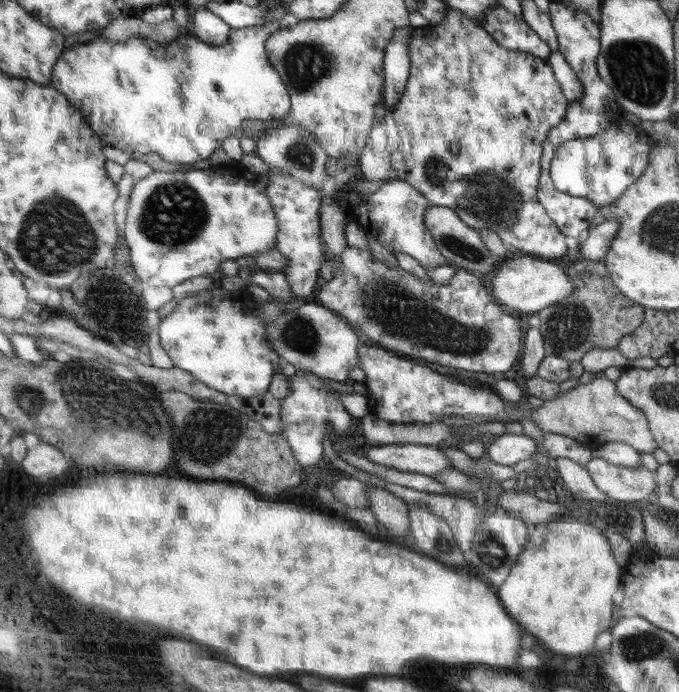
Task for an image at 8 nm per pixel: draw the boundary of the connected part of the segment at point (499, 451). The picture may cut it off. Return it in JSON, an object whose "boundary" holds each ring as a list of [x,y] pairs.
{"boundary":[[[504,433],[488,446],[488,454],[492,461],[512,467],[520,460],[536,458],[539,448],[538,442],[526,435]]]}

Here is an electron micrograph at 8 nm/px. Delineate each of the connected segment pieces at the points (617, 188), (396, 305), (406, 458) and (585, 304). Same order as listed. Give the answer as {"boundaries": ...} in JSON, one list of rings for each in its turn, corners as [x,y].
{"boundaries":[[[[616,123],[596,136],[560,145],[551,162],[551,178],[555,186],[566,194],[590,199],[598,207],[611,205],[646,170],[653,143],[640,126]]],[[[348,246],[339,254],[341,267],[333,273],[330,281],[322,281],[316,289],[314,300],[328,310],[336,312],[360,332],[367,343],[392,351],[412,360],[423,360],[440,366],[450,366],[456,370],[474,370],[474,372],[506,372],[520,356],[522,328],[518,316],[508,316],[500,303],[490,302],[489,286],[470,274],[468,270],[456,268],[448,284],[441,285],[425,281],[410,274],[400,265],[388,266],[373,257],[367,250]]],[[[421,444],[368,445],[366,459],[400,472],[414,472],[431,477],[452,468],[440,447]]],[[[584,259],[569,264],[566,273],[575,286],[573,293],[555,305],[541,310],[538,316],[546,352],[573,362],[580,361],[592,348],[617,348],[624,337],[643,325],[646,310],[615,285],[603,261]]]]}

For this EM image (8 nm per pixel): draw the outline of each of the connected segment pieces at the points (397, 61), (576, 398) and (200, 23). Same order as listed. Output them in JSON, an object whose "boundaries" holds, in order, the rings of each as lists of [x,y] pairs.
{"boundaries":[[[[408,25],[395,30],[394,36],[386,46],[386,56],[383,61],[383,71],[387,75],[385,81],[384,104],[389,112],[406,92],[407,81],[411,74],[411,42],[413,27]]],[[[592,378],[588,384],[580,384],[568,391],[560,391],[559,395],[552,400],[545,400],[539,408],[535,408],[530,414],[532,422],[544,433],[551,432],[574,439],[576,442],[583,444],[591,452],[597,450],[600,445],[607,442],[625,442],[629,444],[638,453],[653,454],[658,448],[654,434],[650,429],[650,423],[647,421],[647,415],[639,407],[628,402],[627,398],[619,393],[619,388],[614,382],[608,381],[608,378]]],[[[203,6],[194,11],[192,34],[198,40],[214,46],[222,46],[227,44],[231,33],[231,26],[224,22],[224,19],[221,19],[219,15],[206,10]]]]}

